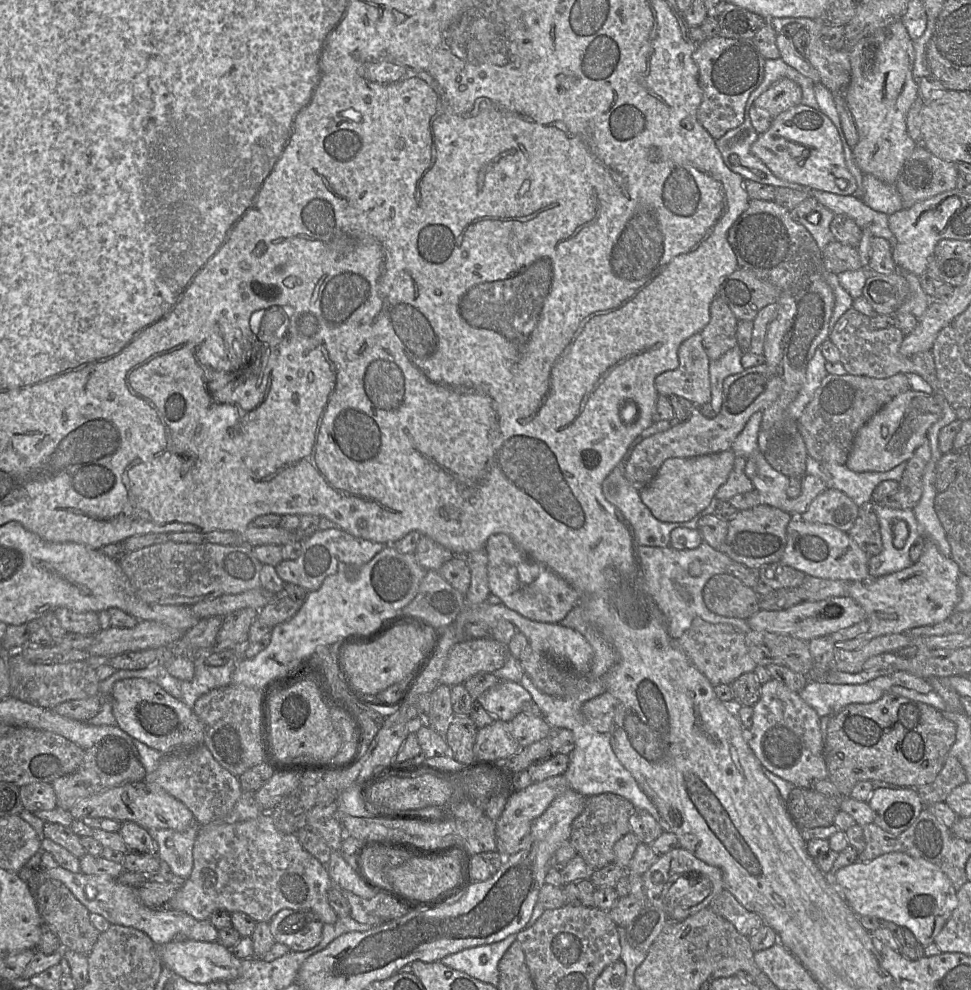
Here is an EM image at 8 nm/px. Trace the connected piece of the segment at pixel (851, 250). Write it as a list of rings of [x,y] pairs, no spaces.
[[[836,240],[830,242],[822,254],[823,271],[826,273],[838,275],[845,271],[856,271],[862,268],[857,248]]]

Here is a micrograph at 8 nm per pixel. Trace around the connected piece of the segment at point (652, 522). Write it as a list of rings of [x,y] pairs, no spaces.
[[[621,460],[621,462],[613,469],[613,471],[605,478],[602,483],[602,491],[605,498],[614,505],[627,520],[631,526],[635,537],[639,545],[651,546],[651,547],[667,547],[670,546],[670,533],[675,528],[697,528],[697,524],[700,518],[708,515],[714,514],[718,499],[714,497],[710,504],[698,513],[690,521],[684,522],[662,522],[656,519],[648,507],[642,502],[640,498],[639,491],[633,488],[629,482],[626,480],[624,475],[625,465],[627,460]]]

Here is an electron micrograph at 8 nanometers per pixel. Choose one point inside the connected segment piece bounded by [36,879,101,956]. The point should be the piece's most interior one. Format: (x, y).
(60, 910)

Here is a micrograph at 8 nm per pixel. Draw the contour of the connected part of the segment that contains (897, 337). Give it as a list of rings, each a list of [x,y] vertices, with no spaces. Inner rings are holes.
[[[851,307],[840,317],[829,333],[828,339],[838,348],[840,362],[846,372],[855,376],[868,376],[877,379],[889,378],[897,373],[915,373],[932,387],[937,398],[944,398],[939,389],[936,368],[935,373],[931,373],[925,368],[916,366],[911,358],[905,357],[899,352],[905,337],[902,331],[895,325],[885,329],[870,329],[870,319]]]

